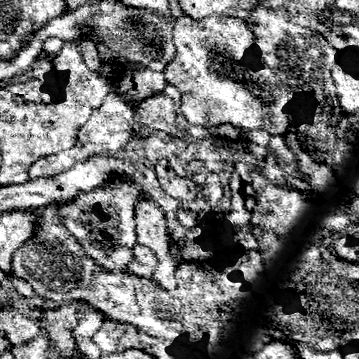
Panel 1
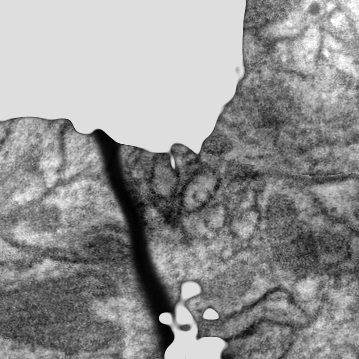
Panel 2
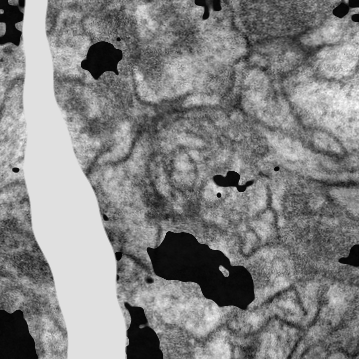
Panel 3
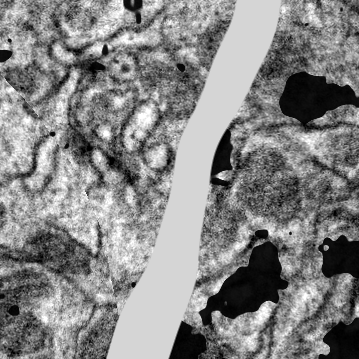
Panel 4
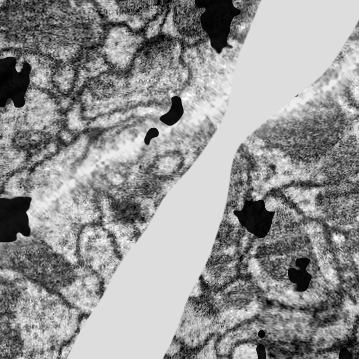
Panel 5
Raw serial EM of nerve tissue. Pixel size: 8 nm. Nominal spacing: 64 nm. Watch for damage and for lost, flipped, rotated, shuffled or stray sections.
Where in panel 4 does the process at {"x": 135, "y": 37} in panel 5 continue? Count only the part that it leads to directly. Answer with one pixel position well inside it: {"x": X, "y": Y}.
{"x": 34, "y": 4}

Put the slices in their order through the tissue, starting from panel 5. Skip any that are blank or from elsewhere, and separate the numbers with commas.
5, 4, 2, 3, 1

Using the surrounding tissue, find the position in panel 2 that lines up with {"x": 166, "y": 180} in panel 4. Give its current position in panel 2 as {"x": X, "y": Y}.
{"x": 220, "y": 240}

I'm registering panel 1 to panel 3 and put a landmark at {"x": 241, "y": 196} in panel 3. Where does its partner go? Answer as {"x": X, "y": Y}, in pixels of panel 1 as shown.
{"x": 164, "y": 229}

